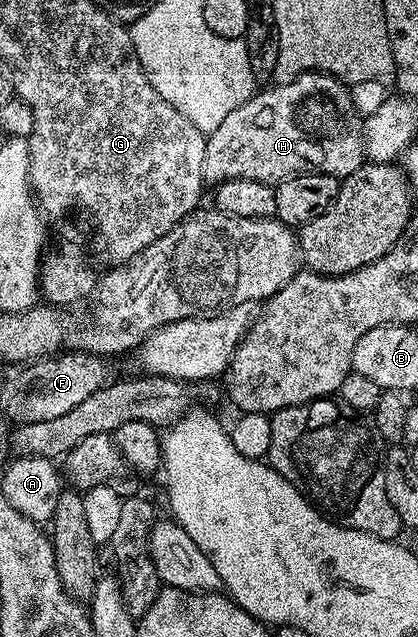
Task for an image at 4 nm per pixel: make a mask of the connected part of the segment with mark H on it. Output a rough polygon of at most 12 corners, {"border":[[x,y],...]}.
{"border":[[348,83],[271,84],[207,135],[204,183],[342,180],[363,165]]}

